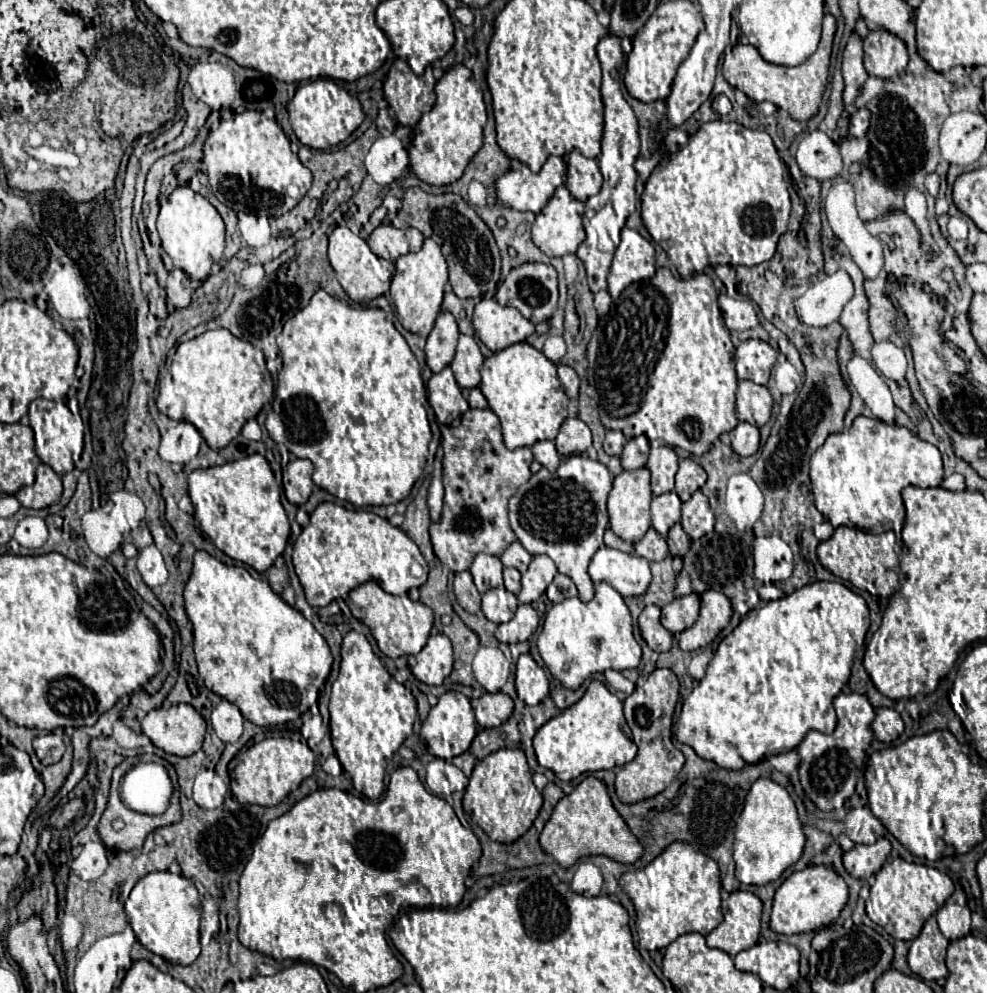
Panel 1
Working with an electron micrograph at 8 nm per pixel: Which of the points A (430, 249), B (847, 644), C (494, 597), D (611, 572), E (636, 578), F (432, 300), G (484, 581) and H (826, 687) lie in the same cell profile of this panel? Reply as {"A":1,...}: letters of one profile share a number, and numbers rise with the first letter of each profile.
{"A":1,"B":2,"C":3,"D":4,"E":4,"F":1,"G":5,"H":2}

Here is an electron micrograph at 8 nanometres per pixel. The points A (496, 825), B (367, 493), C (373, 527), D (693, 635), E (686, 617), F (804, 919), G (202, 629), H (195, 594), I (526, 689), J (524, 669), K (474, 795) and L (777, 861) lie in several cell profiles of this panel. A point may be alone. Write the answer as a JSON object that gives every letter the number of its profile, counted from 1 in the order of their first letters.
{"A":1,"B":2,"C":3,"D":4,"E":5,"F":6,"G":7,"H":7,"I":8,"J":8,"K":1,"L":9}

